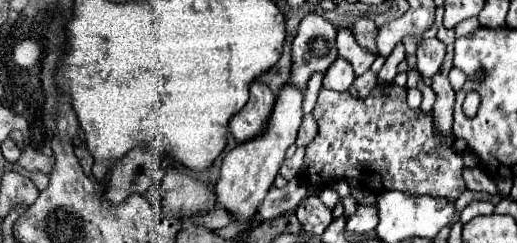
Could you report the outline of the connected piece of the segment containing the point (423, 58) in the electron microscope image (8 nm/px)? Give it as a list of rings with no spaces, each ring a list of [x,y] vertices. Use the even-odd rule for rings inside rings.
[[[436,37],[432,39],[422,39],[418,43],[418,71],[424,79],[430,79],[440,71],[440,65],[444,61],[444,43],[438,41]]]

